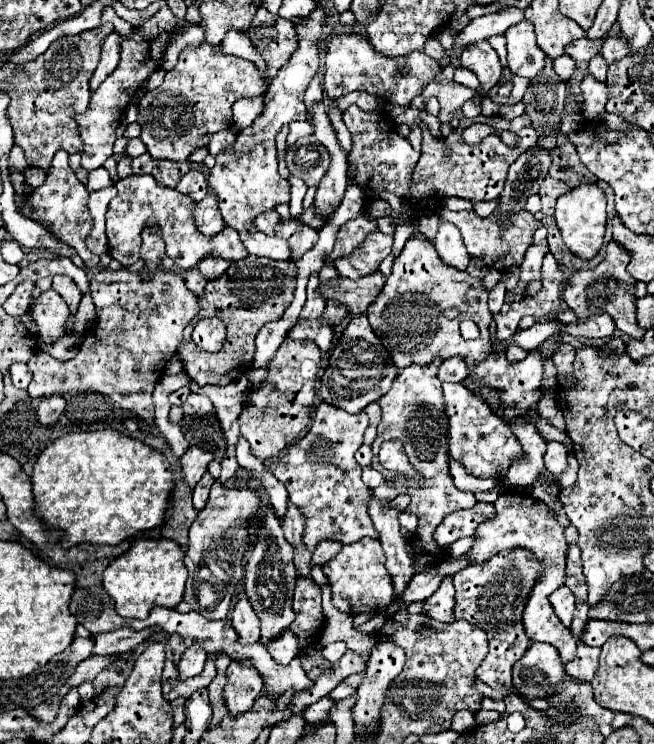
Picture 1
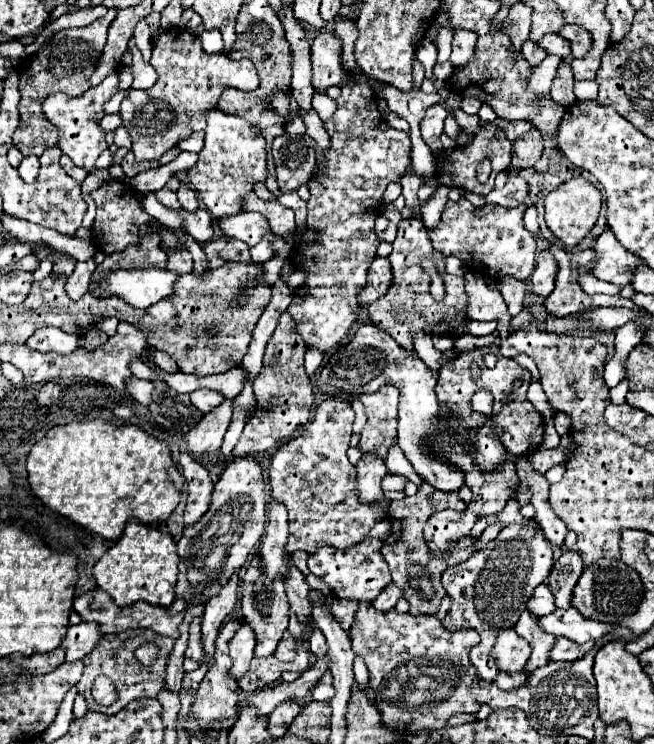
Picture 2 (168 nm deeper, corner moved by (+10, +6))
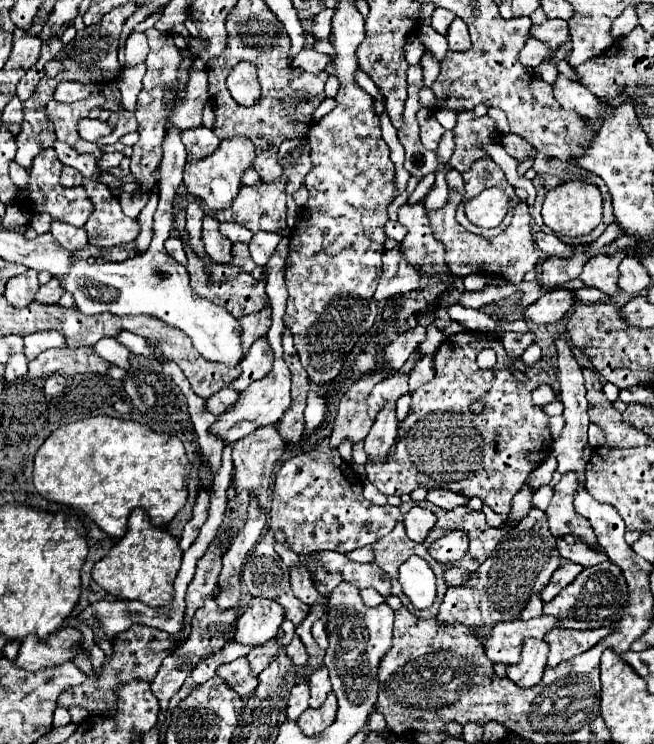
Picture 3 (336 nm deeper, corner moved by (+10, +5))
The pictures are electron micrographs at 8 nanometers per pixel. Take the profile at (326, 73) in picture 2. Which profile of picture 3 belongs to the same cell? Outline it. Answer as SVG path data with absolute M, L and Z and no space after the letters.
M306 47L304 51L300 51L296 55L296 59L292 59L292 65L294 67L300 67L302 71L312 73L312 75L318 75L320 71L324 71L328 63L330 63L330 57L328 55L318 53L316 49L310 49L310 47Z

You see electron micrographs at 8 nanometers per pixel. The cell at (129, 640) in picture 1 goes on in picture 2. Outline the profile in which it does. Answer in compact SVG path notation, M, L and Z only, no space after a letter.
M82 622L78 626L70 626L68 634L62 642L62 650L66 654L66 662L76 662L92 650L92 646L100 640L100 628L94 626L94 622Z

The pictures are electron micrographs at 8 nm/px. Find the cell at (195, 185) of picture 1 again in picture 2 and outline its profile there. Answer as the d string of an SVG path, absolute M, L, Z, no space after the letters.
M180 186L180 190L178 190L178 200L180 200L180 204L182 204L182 208L186 210L186 212L194 212L196 208L198 208L198 200L196 200L196 194L194 194L194 190L190 190L188 186Z

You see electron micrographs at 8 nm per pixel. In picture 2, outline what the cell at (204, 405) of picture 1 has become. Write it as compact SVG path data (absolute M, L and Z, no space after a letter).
M196 390L196 392L190 394L190 400L192 400L192 404L194 404L198 410L202 410L204 414L208 414L208 412L212 412L216 406L220 406L226 398L224 398L224 394L216 392L216 390Z

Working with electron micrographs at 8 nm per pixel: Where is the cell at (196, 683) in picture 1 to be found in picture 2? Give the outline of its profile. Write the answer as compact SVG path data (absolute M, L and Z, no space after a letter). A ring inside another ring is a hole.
M122 630L122 632L116 632L116 634L106 634L100 638L100 642L94 646L94 650L90 654L86 654L82 658L84 662L84 674L82 674L82 680L78 682L78 694L82 694L88 702L88 710L94 710L94 712L104 712L104 714L116 714L120 712L128 702L132 700L138 700L138 698L156 698L156 694L160 692L160 688L164 686L164 662L168 660L168 654L164 652L164 636L162 634L156 634L152 630ZM144 642L154 642L158 646L158 658L156 658L156 664L152 664L150 668L144 668L138 664L138 660L134 658L134 652L138 646L142 646ZM96 676L108 676L114 680L114 686L118 688L118 700L110 706L100 706L94 702L90 690L92 690L92 682Z

